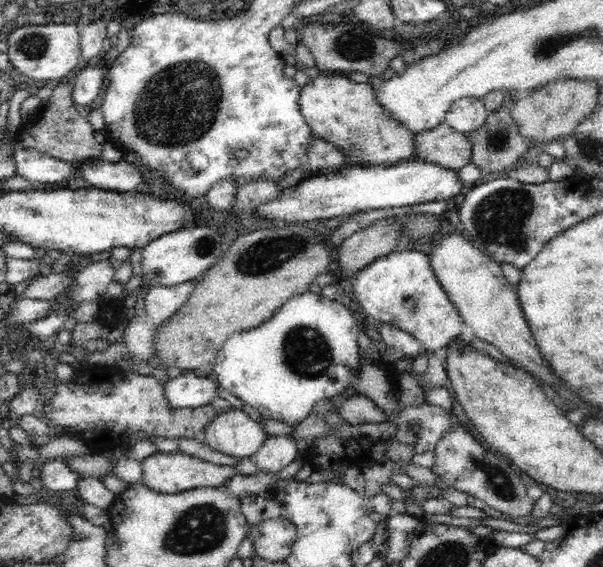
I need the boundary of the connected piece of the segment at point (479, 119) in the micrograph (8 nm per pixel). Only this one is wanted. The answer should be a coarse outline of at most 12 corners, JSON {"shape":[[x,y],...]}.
{"shape":[[460,98],[444,122],[468,135],[484,124],[483,99]]}

